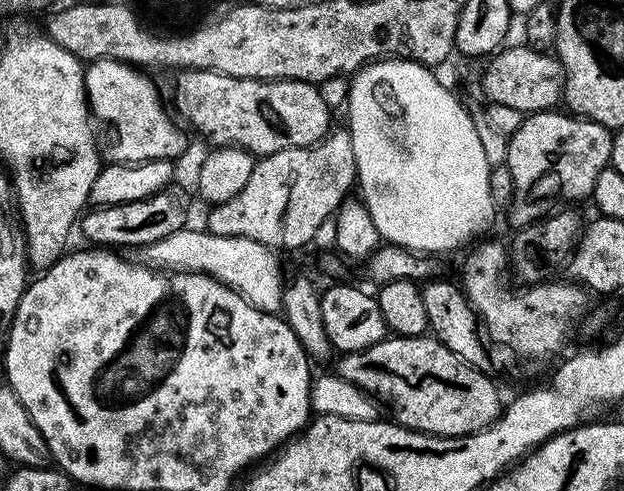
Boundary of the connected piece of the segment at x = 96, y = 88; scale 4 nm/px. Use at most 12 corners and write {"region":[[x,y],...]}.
{"region":[[85,65],[106,162],[177,159],[189,145],[140,68]]}

